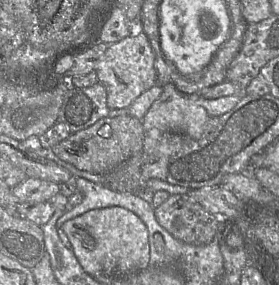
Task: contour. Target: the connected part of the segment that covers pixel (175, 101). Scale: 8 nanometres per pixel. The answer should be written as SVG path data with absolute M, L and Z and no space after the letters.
M173 84L162 87L162 94L142 119L145 133L157 129L183 133L192 138L201 137L209 119L207 111L180 93Z

